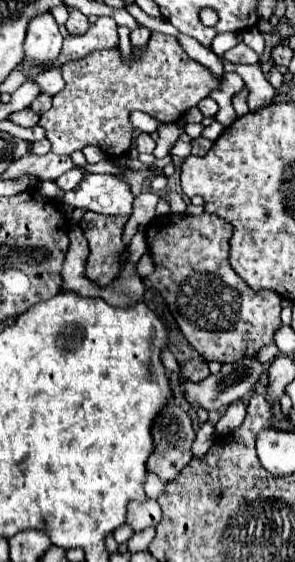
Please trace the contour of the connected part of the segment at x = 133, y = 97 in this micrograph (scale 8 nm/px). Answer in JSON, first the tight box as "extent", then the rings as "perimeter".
{"extent":[38,33,220,159],"perimeter":[[[152,33],[148,47],[140,55],[130,55],[128,65],[124,63],[120,49],[102,49],[82,61],[62,65],[62,77],[66,81],[64,89],[52,97],[52,107],[44,115],[44,121],[42,117],[38,121],[38,125],[46,131],[46,139],[52,143],[52,151],[58,155],[70,155],[84,149],[86,145],[96,145],[110,159],[124,157],[132,145],[134,127],[128,119],[132,111],[144,111],[162,123],[176,123],[188,109],[196,107],[198,101],[208,97],[208,93],[220,83],[220,79],[212,77],[206,67],[190,59],[174,37],[162,33]]]}

